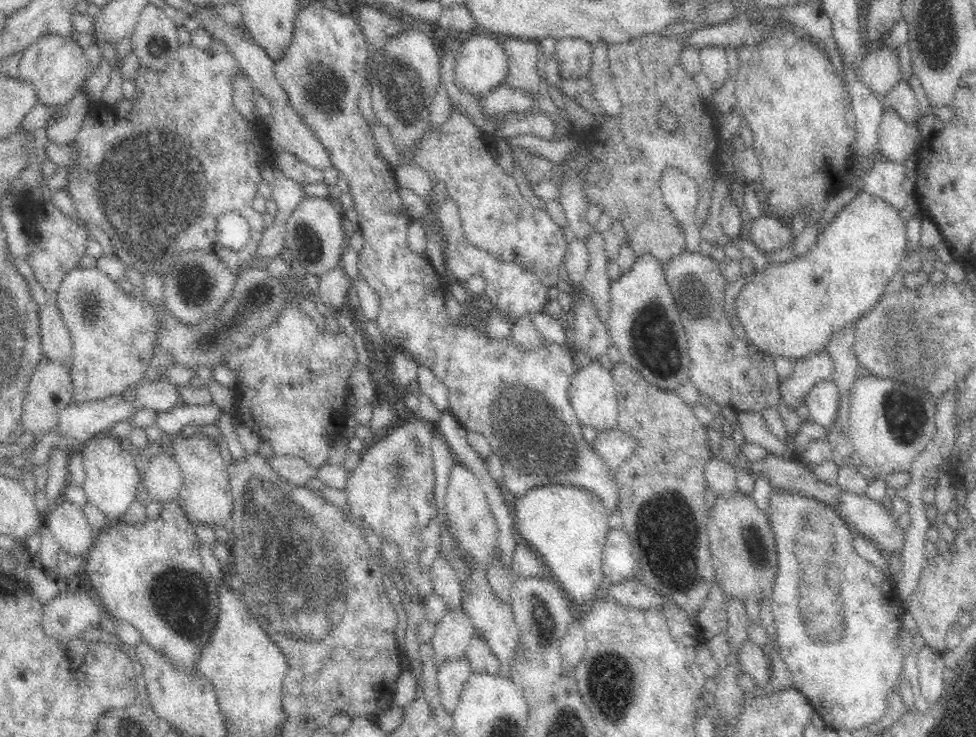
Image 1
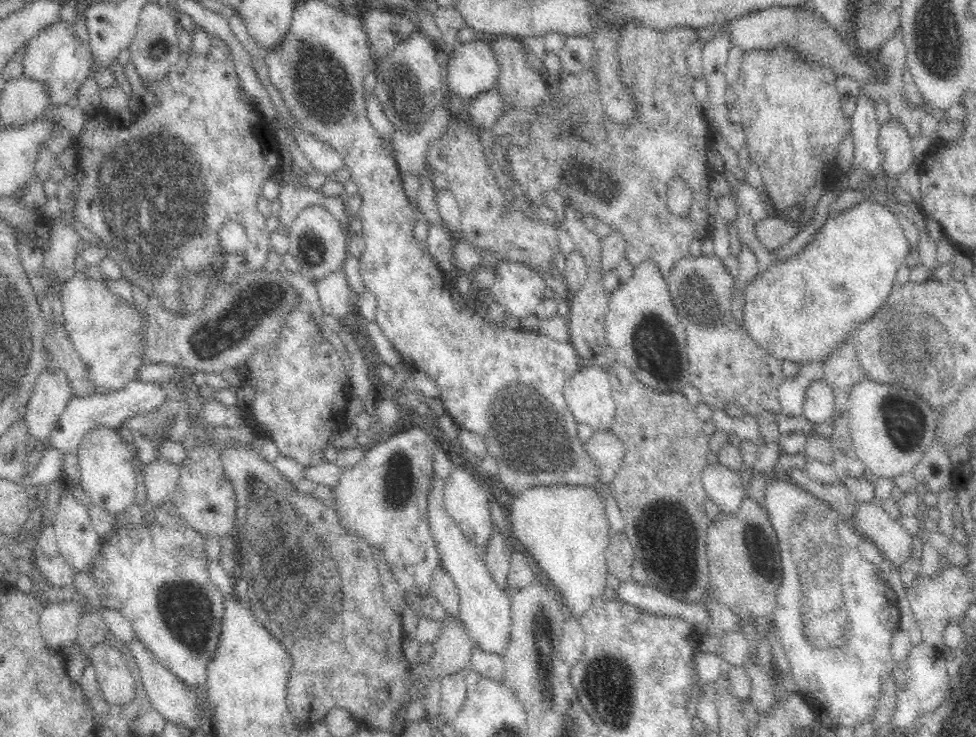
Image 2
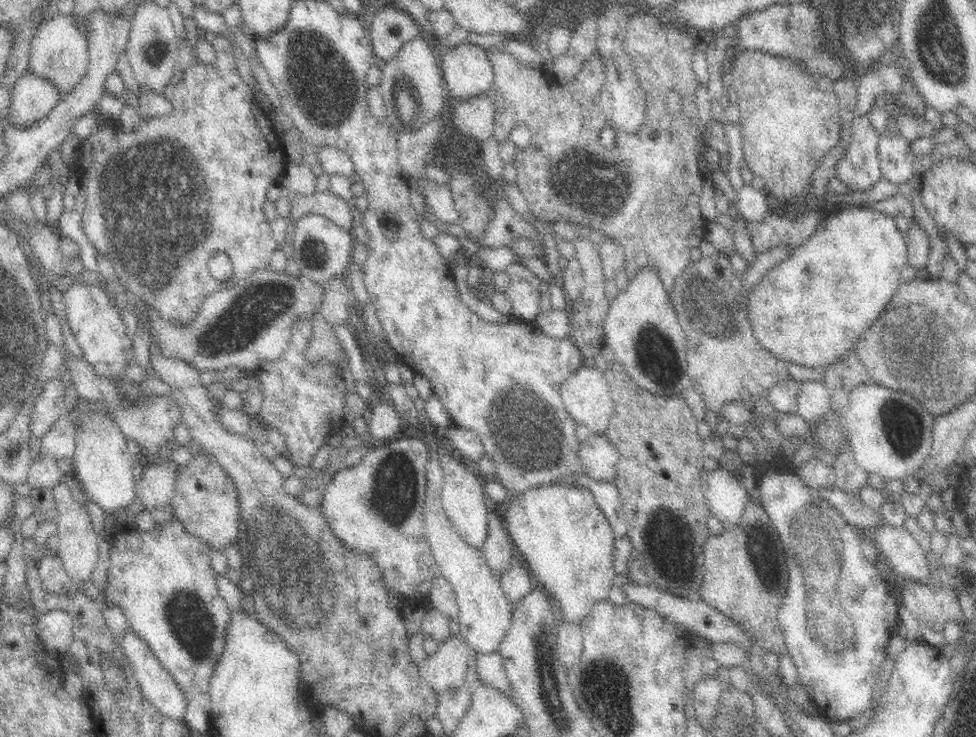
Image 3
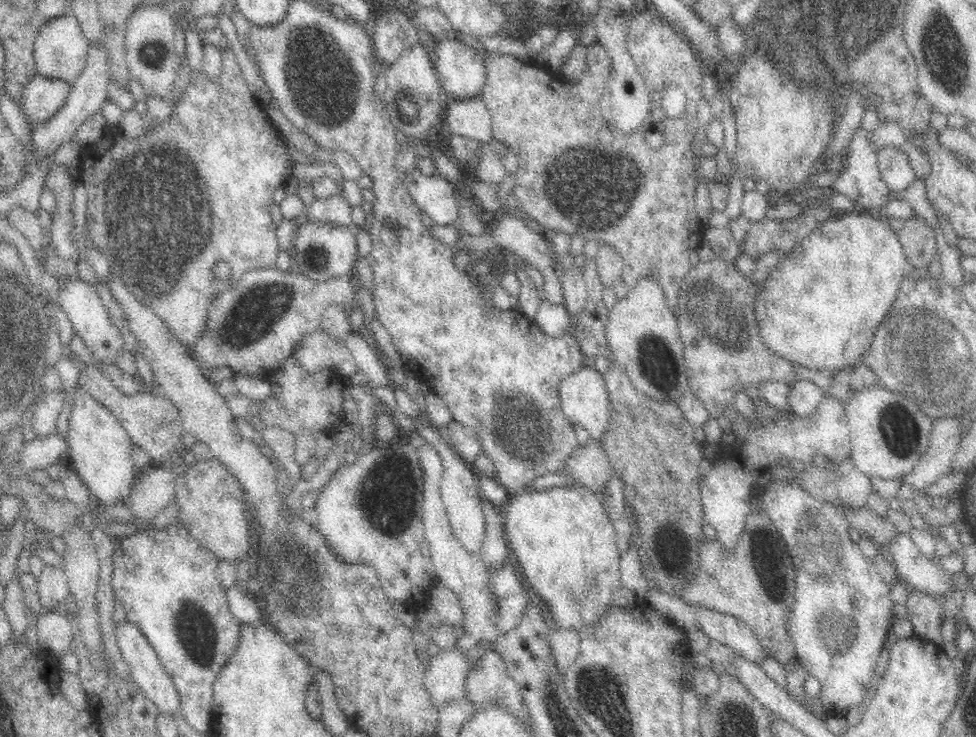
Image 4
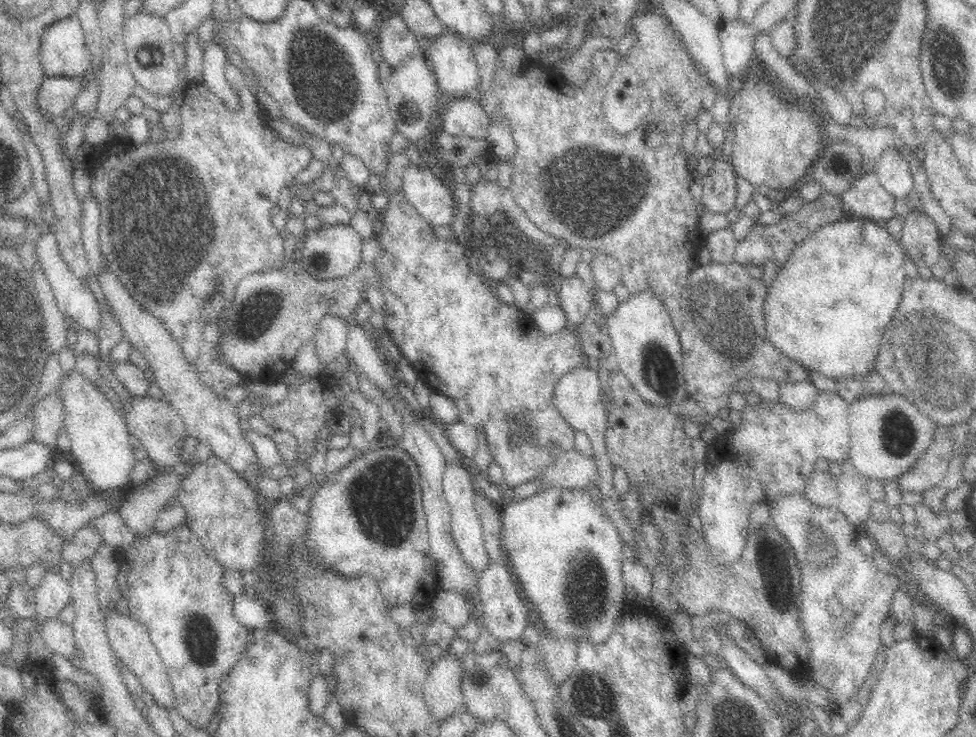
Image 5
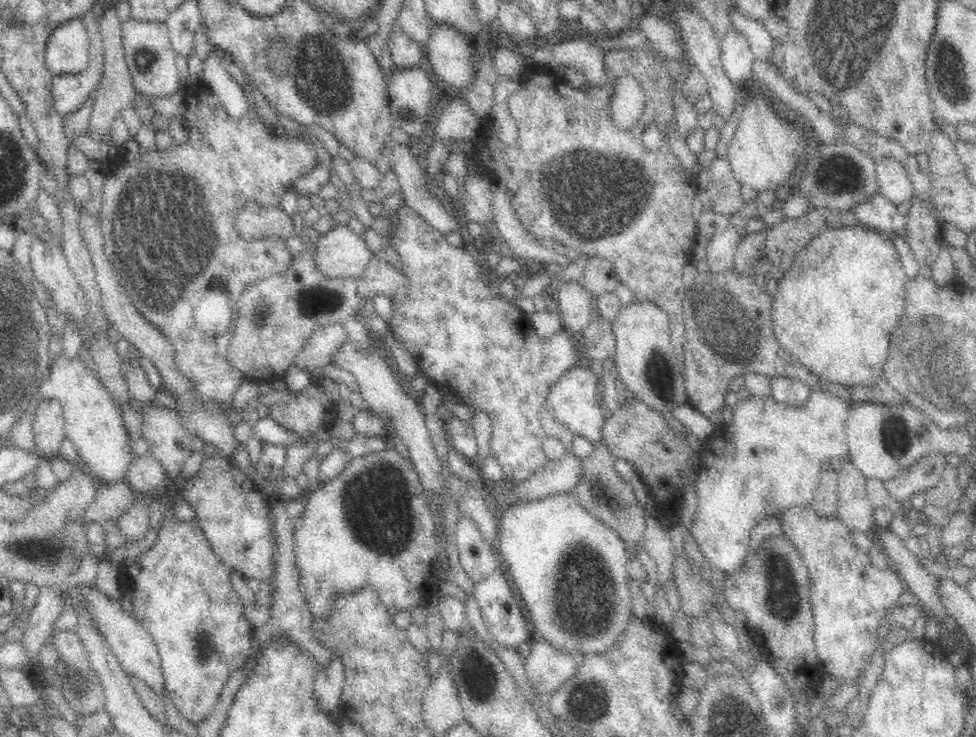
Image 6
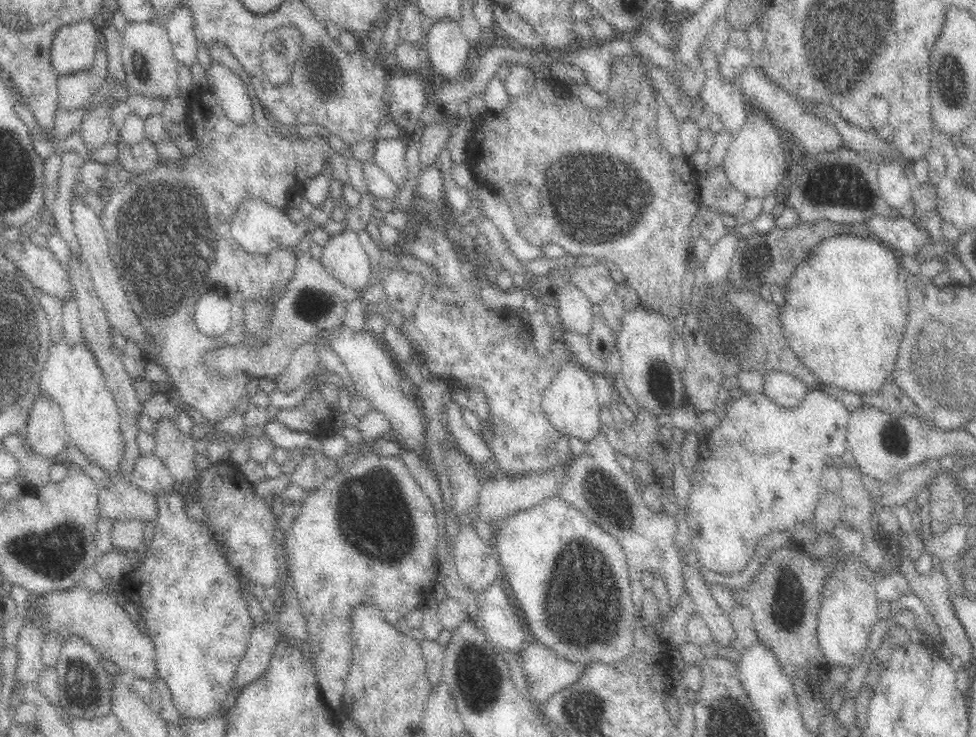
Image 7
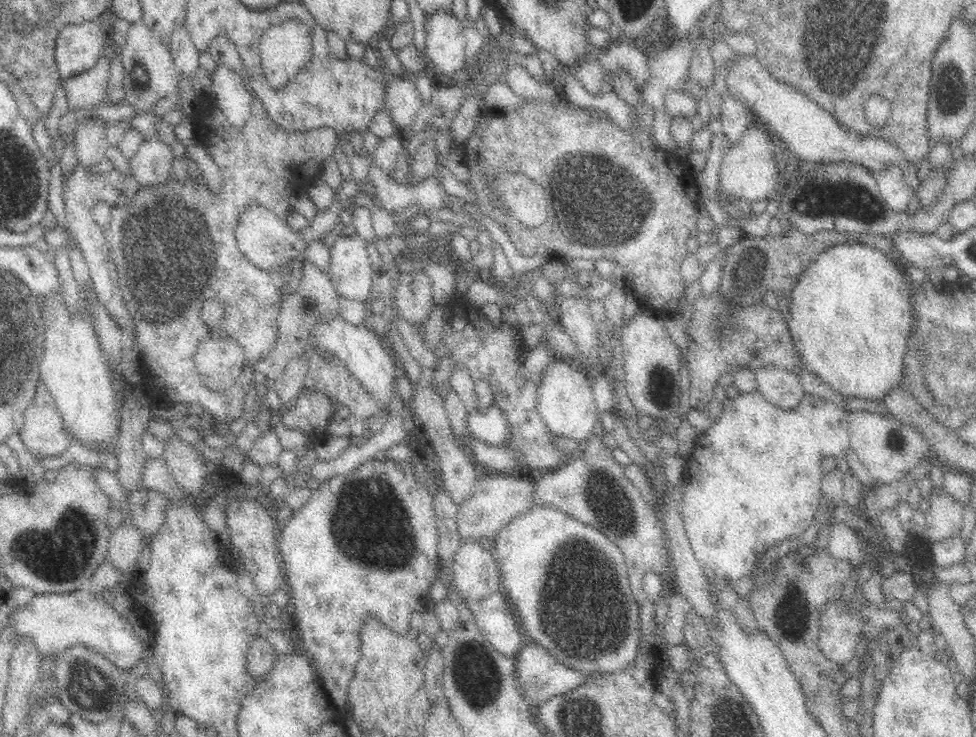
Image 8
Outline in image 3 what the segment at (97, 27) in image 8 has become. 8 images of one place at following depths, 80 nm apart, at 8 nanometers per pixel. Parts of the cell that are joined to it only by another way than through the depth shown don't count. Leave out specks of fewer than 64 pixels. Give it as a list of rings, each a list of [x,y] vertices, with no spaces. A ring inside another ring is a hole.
[[[54,14],[36,28],[30,48],[30,73],[44,78],[59,88],[62,98],[86,74],[88,68],[88,43],[80,33],[77,20],[71,14]]]

